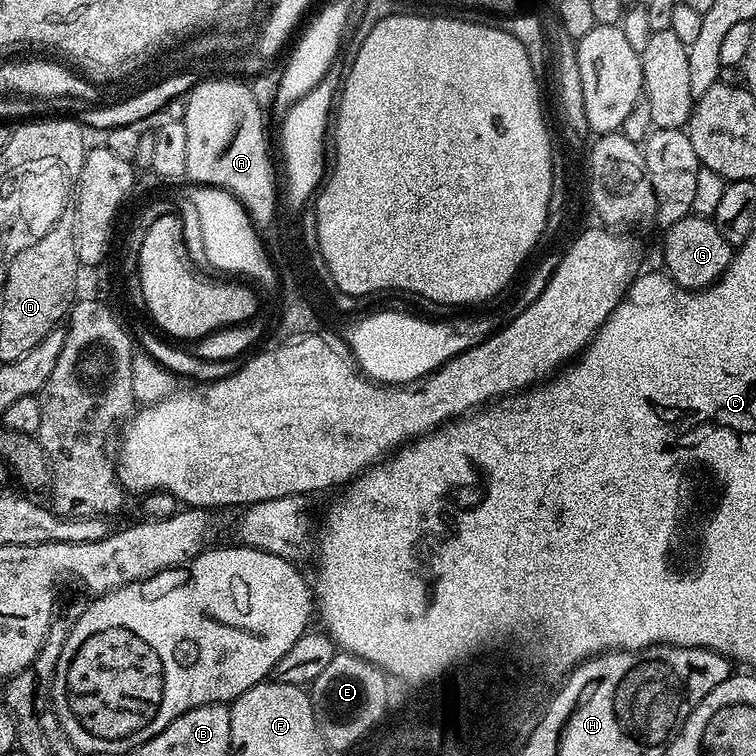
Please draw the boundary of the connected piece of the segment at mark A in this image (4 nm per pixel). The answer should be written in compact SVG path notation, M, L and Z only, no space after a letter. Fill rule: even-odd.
M220 74L194 83L187 93L182 115L186 126L186 176L197 185L229 192L247 210L257 229L265 230L276 216L276 176L272 173L272 156L268 153L268 136L264 133L265 109L255 101L251 87L243 82L243 79Z

